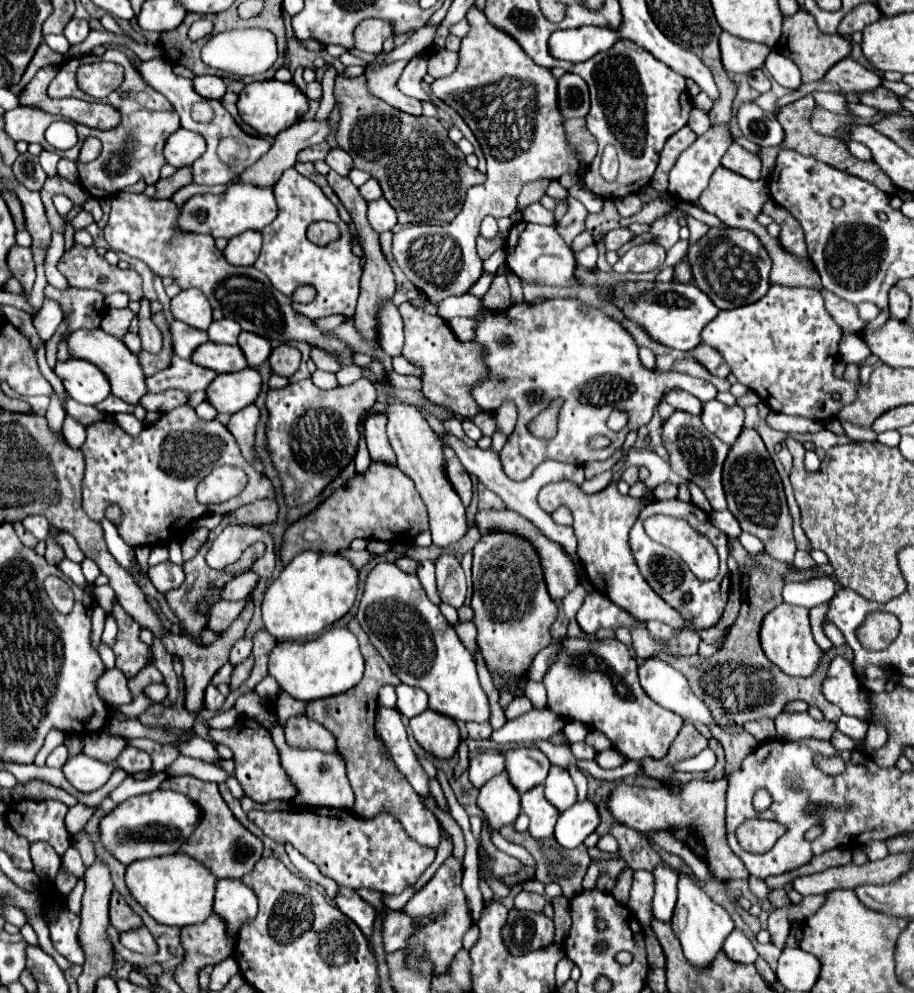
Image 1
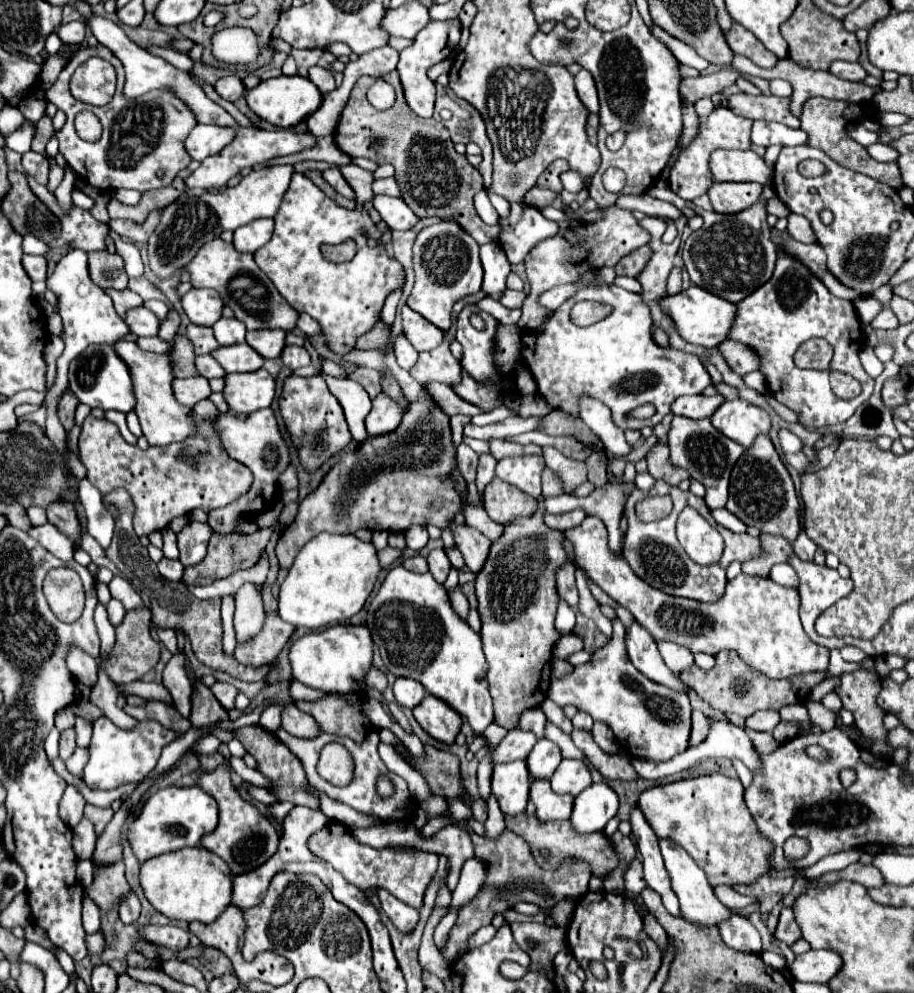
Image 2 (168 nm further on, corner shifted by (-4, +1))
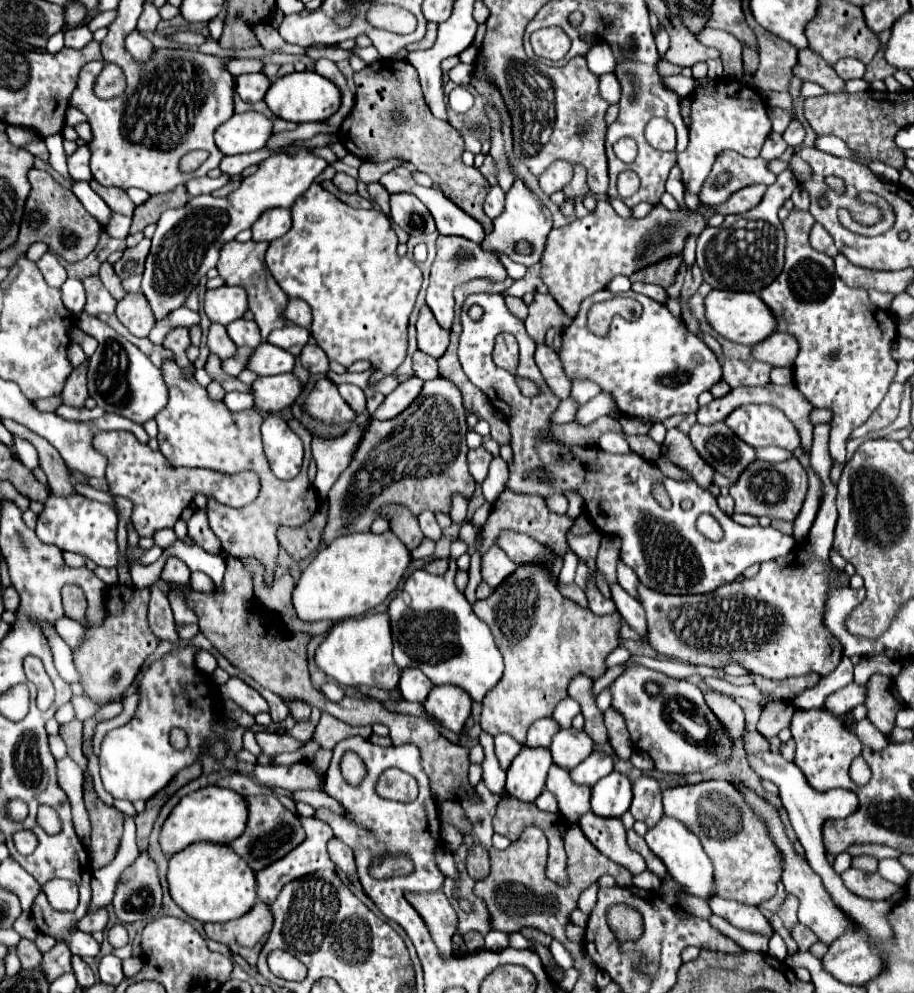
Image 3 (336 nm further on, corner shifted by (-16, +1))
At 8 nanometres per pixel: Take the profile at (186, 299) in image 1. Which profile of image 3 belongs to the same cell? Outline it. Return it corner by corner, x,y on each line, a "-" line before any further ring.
220,286
216,290
208,290
204,296
204,312
212,322
230,324
238,320
248,310
248,294
242,286

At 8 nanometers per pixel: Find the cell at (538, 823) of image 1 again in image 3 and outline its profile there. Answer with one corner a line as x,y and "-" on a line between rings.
552,766
548,772
546,788
558,798
560,812
566,820
576,822
578,816
590,810
590,786
576,786
570,778
568,770
560,770
560,766

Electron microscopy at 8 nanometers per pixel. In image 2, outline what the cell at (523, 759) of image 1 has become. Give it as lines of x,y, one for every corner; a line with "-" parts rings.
538,740
536,746
532,748
532,752
526,758
528,764
528,772
532,778
550,778
554,774
554,770
558,768
562,760
562,754
558,750
558,746
550,740

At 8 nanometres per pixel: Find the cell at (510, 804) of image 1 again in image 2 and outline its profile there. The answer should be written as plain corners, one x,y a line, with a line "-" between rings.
524,760
498,764
492,772
492,794
502,814
522,814
528,804
530,776

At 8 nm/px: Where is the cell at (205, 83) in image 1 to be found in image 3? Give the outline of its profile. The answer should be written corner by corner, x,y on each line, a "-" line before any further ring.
258,72
258,74
240,74
236,78
236,92
248,104
264,100
264,94
268,92
268,88
270,88
270,80
262,72

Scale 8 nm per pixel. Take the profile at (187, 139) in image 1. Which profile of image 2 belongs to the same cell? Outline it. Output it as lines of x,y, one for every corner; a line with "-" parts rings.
198,124
186,138
184,148
190,154
192,160
204,160
212,154
218,154
226,144
234,140
234,134
230,128
220,126
208,126

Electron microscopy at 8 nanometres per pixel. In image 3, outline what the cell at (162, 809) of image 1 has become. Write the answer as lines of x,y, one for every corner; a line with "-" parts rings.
206,786
202,790
196,790
188,796
184,796
178,802
178,806
172,810
168,820
164,822
164,828
160,832
160,846
162,846
164,854
172,856
200,840
228,844
244,832
246,822
248,822
248,806
246,806
244,796
240,796
238,792
234,792
230,788

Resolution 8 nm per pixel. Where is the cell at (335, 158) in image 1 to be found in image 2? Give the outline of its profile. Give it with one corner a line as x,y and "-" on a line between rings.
346,164
346,166
340,166
340,172
342,176
346,178
346,182
352,186
352,190
356,192
356,202
358,204
364,204
366,200
372,200
374,194
372,194
372,172
356,166
356,164

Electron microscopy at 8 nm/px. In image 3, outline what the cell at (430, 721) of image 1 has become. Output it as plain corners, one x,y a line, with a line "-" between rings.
444,684
444,686
434,686
424,702
426,712
444,728
452,732
462,732
464,722
470,716
470,706
472,698
464,694
464,690

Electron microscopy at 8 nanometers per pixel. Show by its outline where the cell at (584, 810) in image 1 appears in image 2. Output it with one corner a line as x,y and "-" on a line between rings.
592,784
580,796
574,798
574,810
570,816
576,834
592,834
604,830
610,818
618,812
618,796
606,784

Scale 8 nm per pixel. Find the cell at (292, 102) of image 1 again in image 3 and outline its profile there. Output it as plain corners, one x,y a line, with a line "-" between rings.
304,70
304,72
292,72
292,74
286,74
286,76
278,78
270,86
270,90
266,92
264,100
266,100
268,108
278,118
284,118
284,120
296,122
296,124
304,124
304,122
322,122
328,116
332,116
340,108
342,92
334,82
320,76
318,72

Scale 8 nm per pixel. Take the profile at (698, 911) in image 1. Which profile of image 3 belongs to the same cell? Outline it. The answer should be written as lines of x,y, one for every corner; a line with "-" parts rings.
666,814
660,818
660,822
652,828
648,828
646,836
644,836
648,848
660,856
660,860
666,864
668,872
672,874
672,878
692,896
700,896
700,898
708,898
714,894
714,874
712,874
712,862
706,856
706,852
702,850
700,840
696,838
696,834
692,834
682,822
678,822
676,818
668,818

